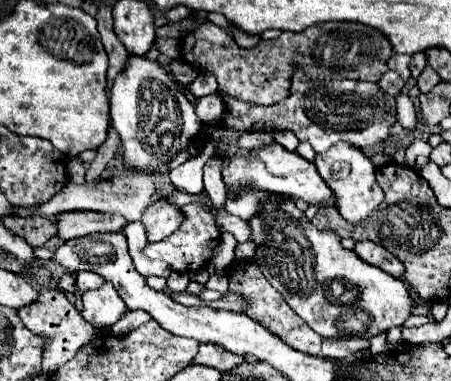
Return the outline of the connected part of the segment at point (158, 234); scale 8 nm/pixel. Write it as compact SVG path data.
M164 200L150 204L148 210L144 210L142 214L142 224L146 228L148 242L158 242L166 238L180 226L180 222L182 222L182 214L178 206L172 206Z

